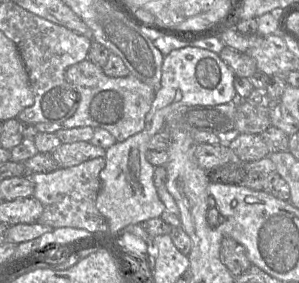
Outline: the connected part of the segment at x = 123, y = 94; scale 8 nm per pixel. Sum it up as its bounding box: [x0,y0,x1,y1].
[62,58,155,142]

